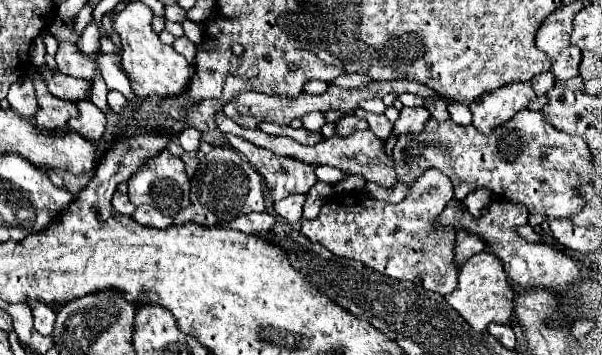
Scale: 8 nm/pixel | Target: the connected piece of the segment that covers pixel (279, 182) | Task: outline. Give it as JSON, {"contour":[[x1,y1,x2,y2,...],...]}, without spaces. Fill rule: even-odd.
{"contour":[[226,135,226,145,242,153,250,161,250,165,254,165,254,169,264,177,266,191,272,195,274,201,294,193,308,193,310,187,318,183,316,173,312,171,314,165,310,163,298,161,294,157,276,155,236,135]]}

